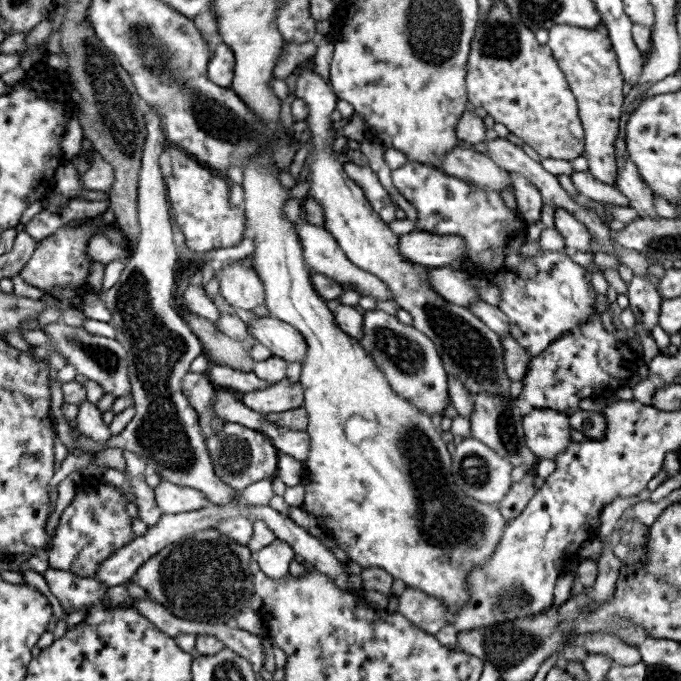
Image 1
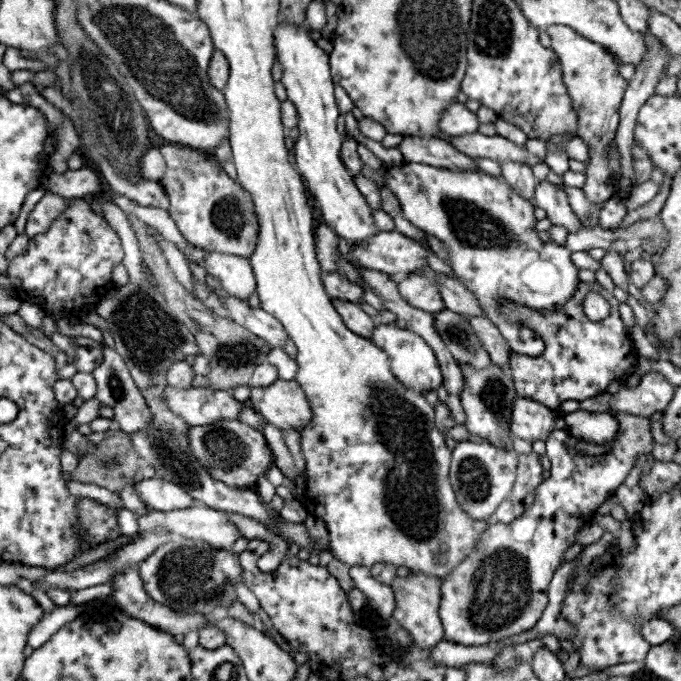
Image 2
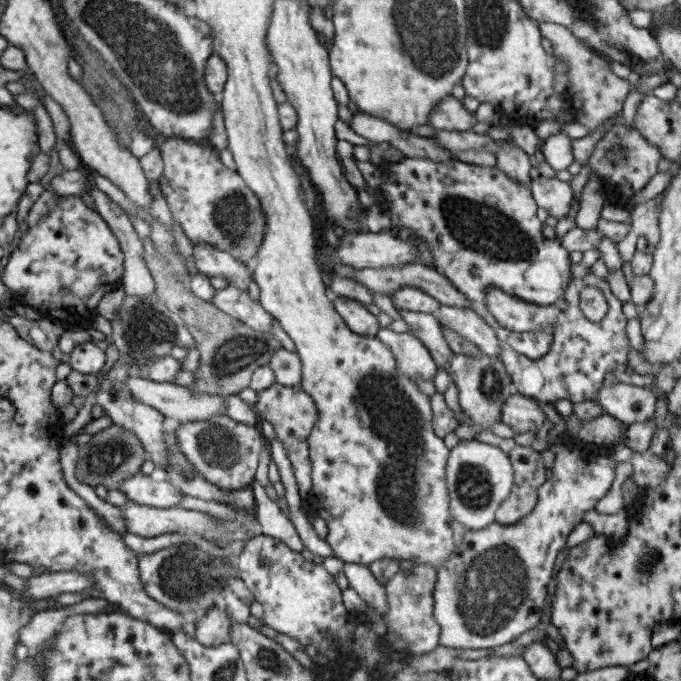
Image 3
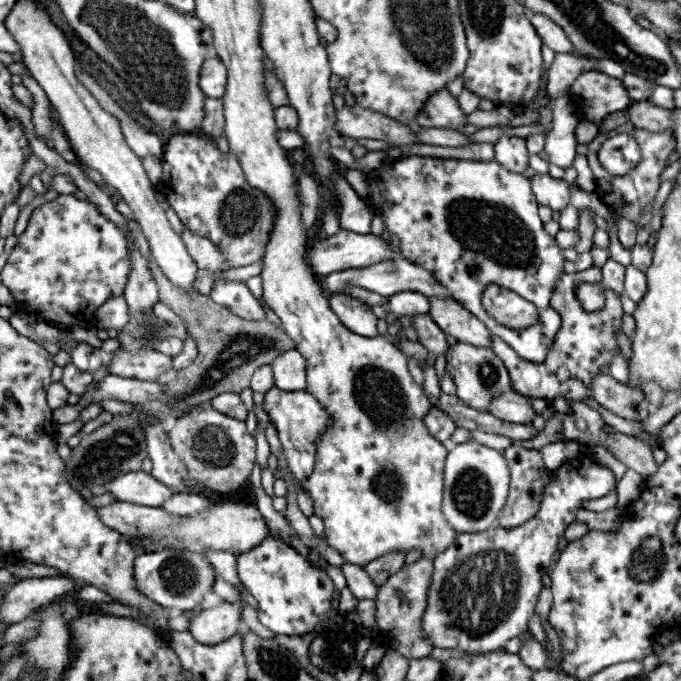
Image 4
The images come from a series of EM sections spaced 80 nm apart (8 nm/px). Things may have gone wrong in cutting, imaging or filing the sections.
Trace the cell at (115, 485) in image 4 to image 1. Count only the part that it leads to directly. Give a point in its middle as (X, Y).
(171, 498)

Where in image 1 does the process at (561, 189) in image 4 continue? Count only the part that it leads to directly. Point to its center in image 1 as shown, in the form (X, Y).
(576, 237)

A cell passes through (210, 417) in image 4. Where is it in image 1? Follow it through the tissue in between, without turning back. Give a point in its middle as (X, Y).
(240, 456)

